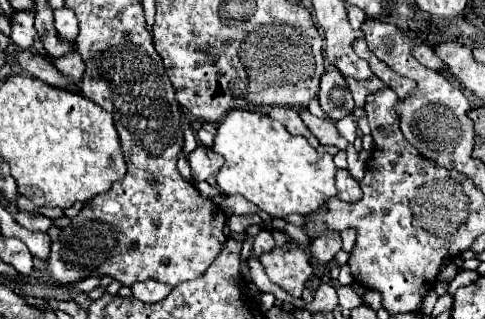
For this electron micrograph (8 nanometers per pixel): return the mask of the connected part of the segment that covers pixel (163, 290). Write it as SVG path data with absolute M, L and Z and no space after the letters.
M144 280L144 282L134 282L132 284L132 292L134 298L142 300L142 302L160 302L170 294L170 286L156 282L156 280Z

